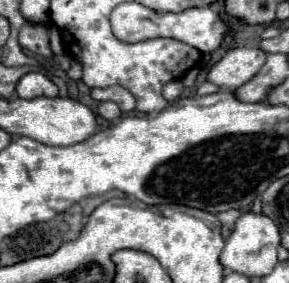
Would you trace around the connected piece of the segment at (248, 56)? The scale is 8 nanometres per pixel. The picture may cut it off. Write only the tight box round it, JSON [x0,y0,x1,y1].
[207,47,267,89]

